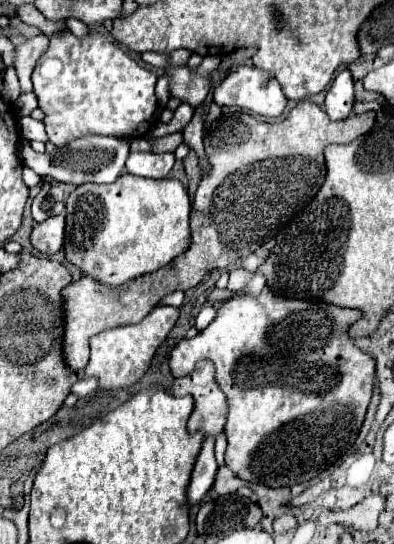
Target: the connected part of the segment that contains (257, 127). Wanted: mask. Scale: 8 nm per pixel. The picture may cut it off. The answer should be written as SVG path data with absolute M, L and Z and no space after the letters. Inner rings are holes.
M310 100L298 102L298 106L290 112L290 116L282 122L270 124L262 122L250 114L244 112L232 112L220 116L204 136L204 148L208 154L208 160L212 164L212 172L202 176L200 186L194 196L194 206L190 214L190 228L192 228L192 244L190 248L174 258L168 266L160 268L154 274L140 276L128 284L108 288L100 282L94 282L94 278L82 276L78 282L68 284L62 290L64 298L64 342L62 342L62 356L70 370L80 372L88 364L88 342L92 336L124 324L136 324L144 316L148 316L158 302L176 292L176 290L188 290L194 288L206 272L216 268L232 266L236 260L246 258L250 252L254 252L258 246L262 246L266 240L274 238L278 234L280 224L286 218L292 218L296 212L300 212L304 206L312 202L312 198L318 194L320 186L324 184L326 176L326 162L324 162L324 148L328 144L348 144L354 138L366 134L374 124L374 112L364 112L358 116L348 116L346 120L332 122L326 112L316 106Z

